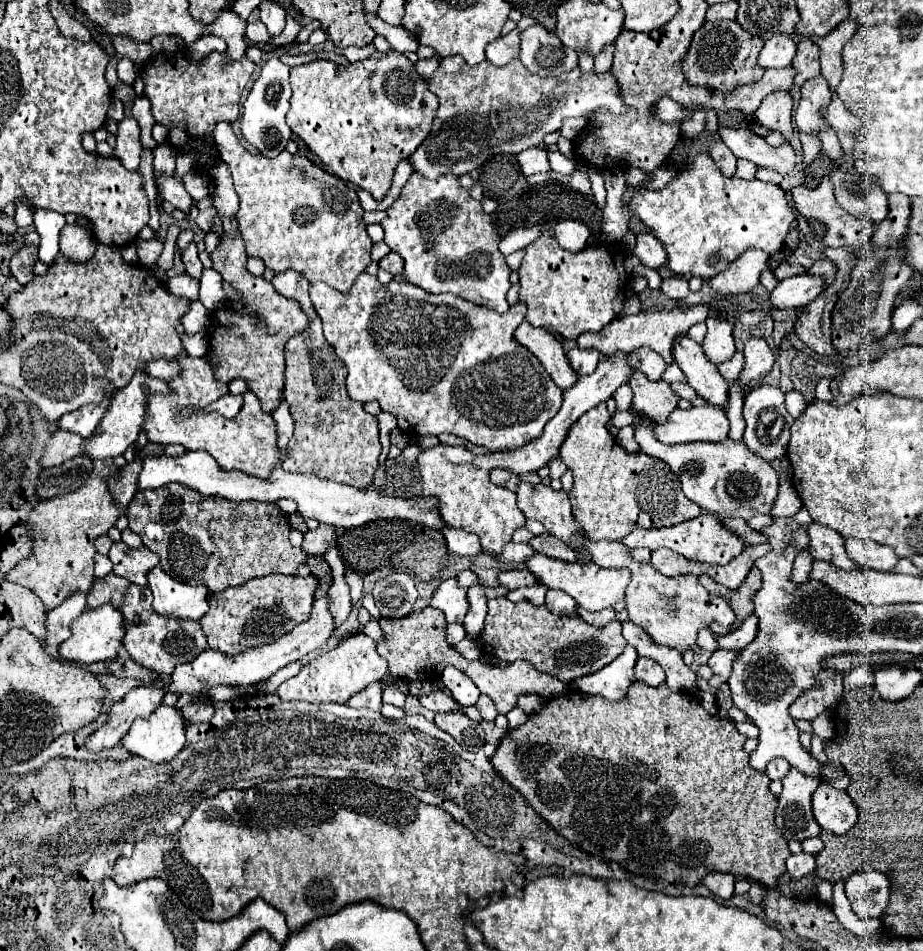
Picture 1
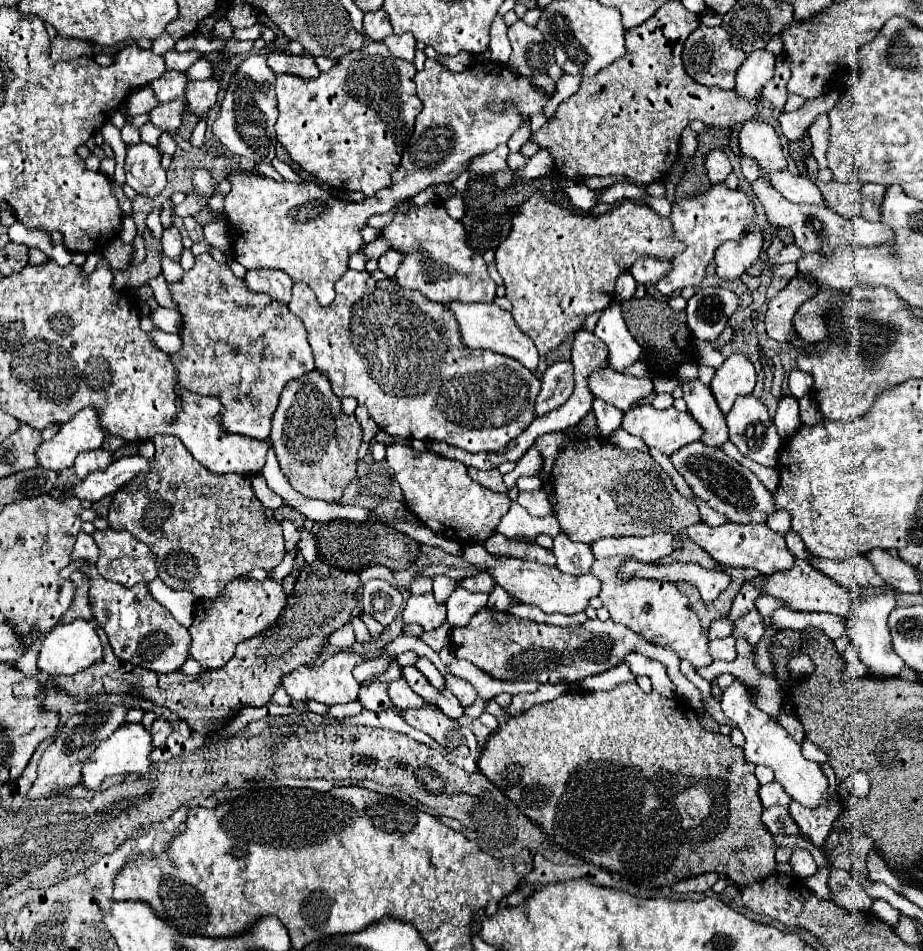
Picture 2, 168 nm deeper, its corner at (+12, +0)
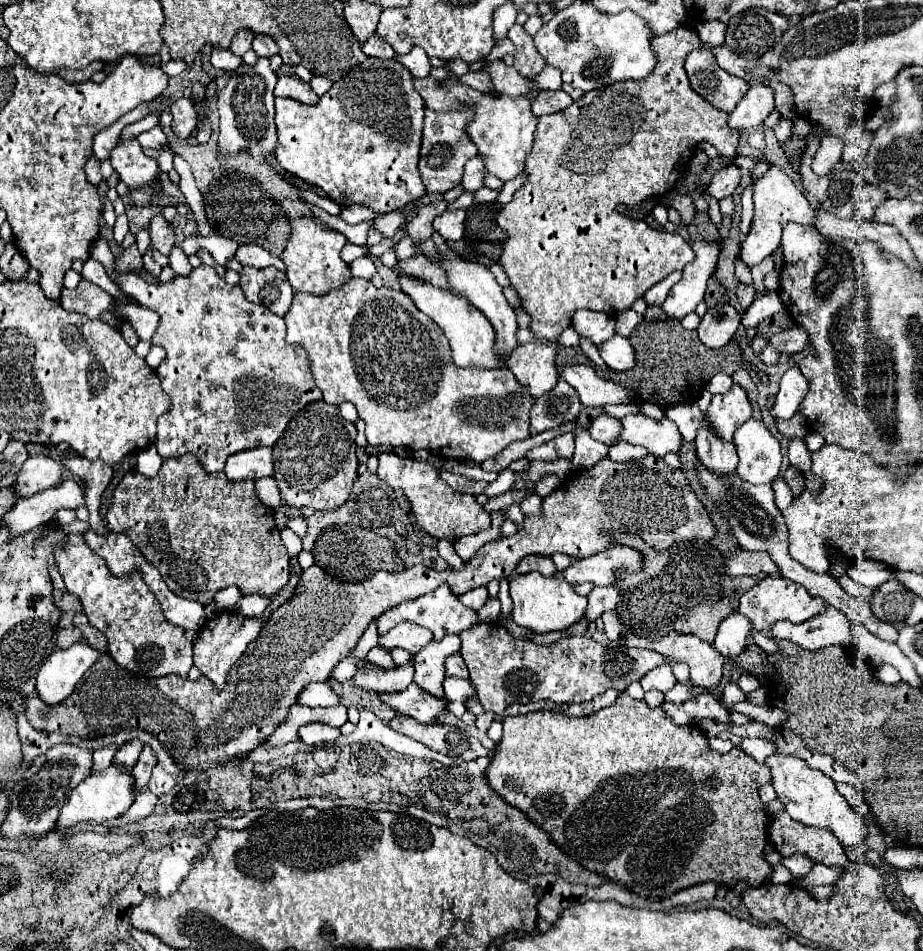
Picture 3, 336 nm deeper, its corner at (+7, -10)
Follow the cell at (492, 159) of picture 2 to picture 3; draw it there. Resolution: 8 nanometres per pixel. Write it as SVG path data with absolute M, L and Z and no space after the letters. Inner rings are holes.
M479 156L471 158L467 164L465 164L465 172L463 172L463 178L461 178L461 186L465 192L475 192L483 186L483 176L485 176L485 166L481 162Z

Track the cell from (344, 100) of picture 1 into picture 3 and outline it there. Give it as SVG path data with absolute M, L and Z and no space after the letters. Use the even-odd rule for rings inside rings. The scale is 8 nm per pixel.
M367 58L337 80L317 106L275 98L275 126L279 164L289 174L325 190L341 208L363 204L385 214L427 194L417 168L423 98L413 90L411 72L397 60Z

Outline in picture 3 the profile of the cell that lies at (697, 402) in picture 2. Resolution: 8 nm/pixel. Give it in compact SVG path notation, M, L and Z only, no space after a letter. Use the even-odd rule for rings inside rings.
M707 422L697 434L695 448L697 448L699 460L703 462L703 466L707 470L711 470L713 474L733 474L735 472L735 466L737 466L735 446L729 444L729 442L723 442L721 438L717 438L709 430Z

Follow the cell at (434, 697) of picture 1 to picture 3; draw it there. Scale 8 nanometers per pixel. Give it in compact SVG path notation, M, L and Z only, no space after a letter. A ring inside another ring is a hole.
M413 664L395 670L357 670L353 684L373 692L401 692L413 682Z

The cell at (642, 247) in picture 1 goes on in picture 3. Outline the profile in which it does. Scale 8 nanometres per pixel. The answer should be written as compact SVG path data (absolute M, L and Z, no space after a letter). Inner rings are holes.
M679 270L673 272L673 274L669 274L665 280L657 282L655 286L651 286L651 288L645 292L645 302L647 302L647 304L661 306L661 304L665 302L665 298L667 298L669 290L671 290L679 280L681 280L681 272L679 272Z

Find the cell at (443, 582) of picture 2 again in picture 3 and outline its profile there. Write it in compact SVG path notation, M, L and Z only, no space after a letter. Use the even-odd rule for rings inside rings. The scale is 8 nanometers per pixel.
M439 586L431 594L425 594L425 596L417 598L417 600L411 600L411 602L403 602L401 606L395 606L395 610L387 610L387 614L381 614L375 622L379 626L379 634L389 632L399 622L413 622L413 624L419 624L419 626L431 630L433 632L433 640L439 642L443 636L447 636L447 634L461 634L463 630L469 630L471 626L479 624L481 620L479 620L477 612L473 612L467 606L463 606L459 602L459 598L453 596L447 586Z

